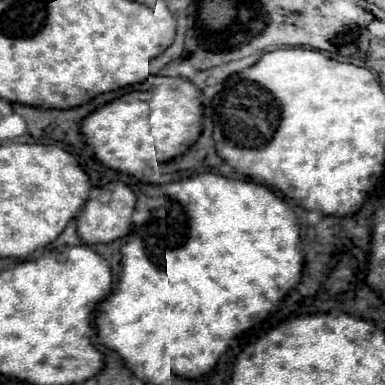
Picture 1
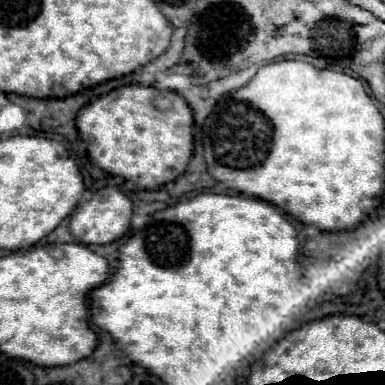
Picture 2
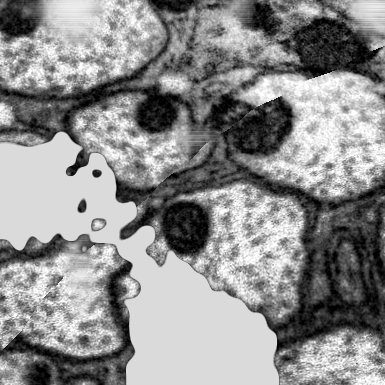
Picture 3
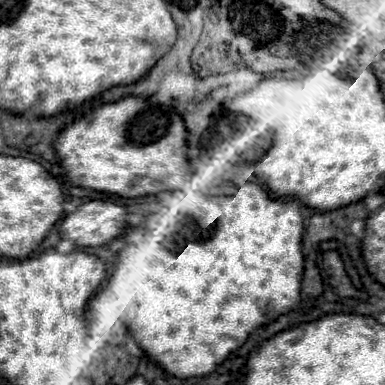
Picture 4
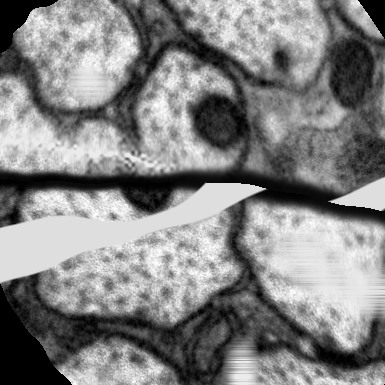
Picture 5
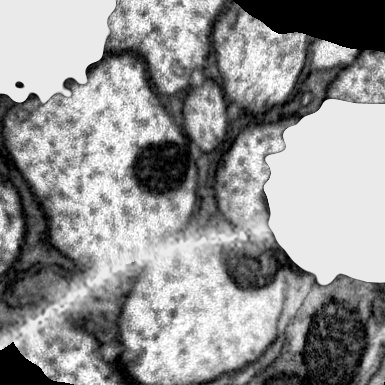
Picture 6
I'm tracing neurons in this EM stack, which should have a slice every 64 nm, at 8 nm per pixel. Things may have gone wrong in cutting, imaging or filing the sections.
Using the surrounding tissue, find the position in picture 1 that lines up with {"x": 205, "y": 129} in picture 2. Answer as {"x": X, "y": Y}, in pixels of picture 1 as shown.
{"x": 213, "y": 106}

